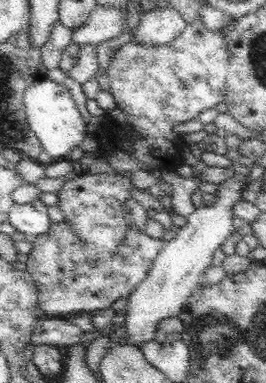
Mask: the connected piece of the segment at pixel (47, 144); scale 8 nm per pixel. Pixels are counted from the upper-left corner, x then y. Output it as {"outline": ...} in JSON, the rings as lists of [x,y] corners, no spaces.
{"outline":[[[44,78],[25,89],[22,100],[26,107],[30,128],[53,161],[64,159],[75,147],[81,145],[87,135],[86,124],[81,113],[75,107],[75,102],[73,102],[68,89],[63,84]]]}

